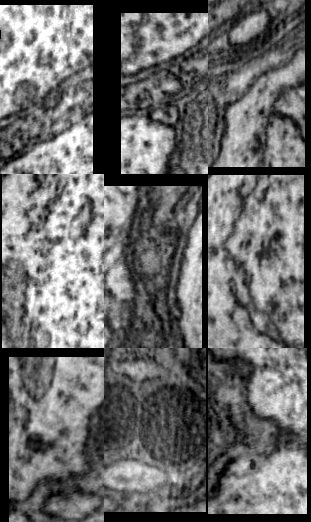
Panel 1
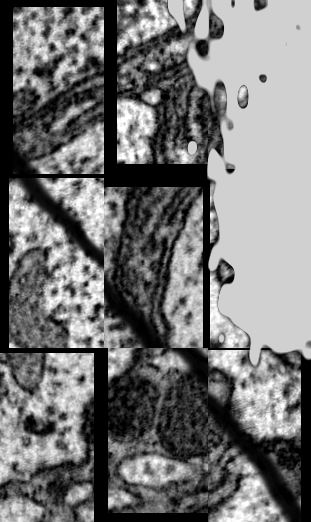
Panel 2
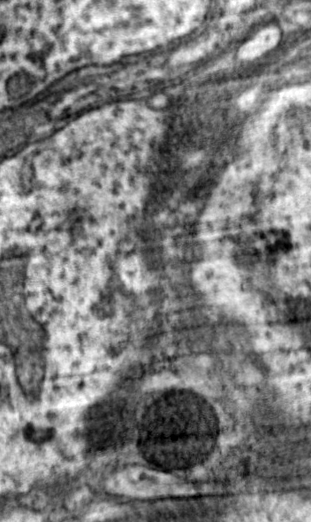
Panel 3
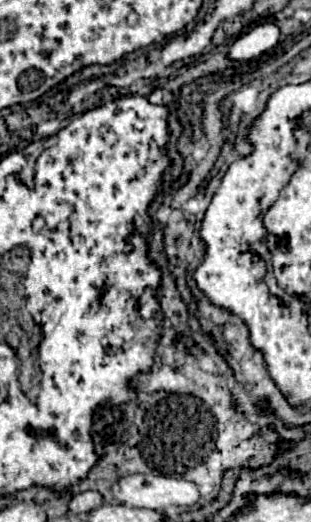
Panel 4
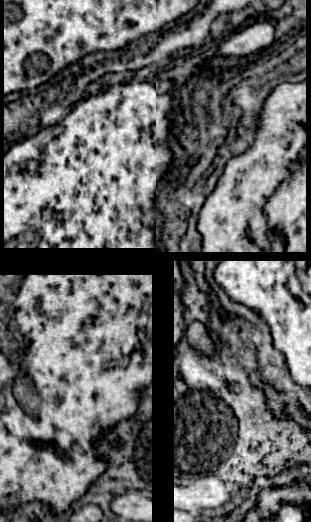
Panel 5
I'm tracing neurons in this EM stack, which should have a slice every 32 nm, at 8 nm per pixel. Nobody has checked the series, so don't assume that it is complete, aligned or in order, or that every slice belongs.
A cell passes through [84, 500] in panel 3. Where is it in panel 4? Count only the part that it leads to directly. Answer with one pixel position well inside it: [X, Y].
[86, 502]

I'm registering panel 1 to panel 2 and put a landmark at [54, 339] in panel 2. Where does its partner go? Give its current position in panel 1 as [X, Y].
[38, 340]

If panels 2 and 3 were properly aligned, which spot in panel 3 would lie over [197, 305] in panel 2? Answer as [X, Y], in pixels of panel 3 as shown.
[222, 278]

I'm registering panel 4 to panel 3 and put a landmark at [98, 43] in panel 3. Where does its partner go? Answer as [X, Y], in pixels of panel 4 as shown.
[102, 40]

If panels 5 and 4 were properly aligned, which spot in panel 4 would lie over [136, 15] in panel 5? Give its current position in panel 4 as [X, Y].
[132, 29]

